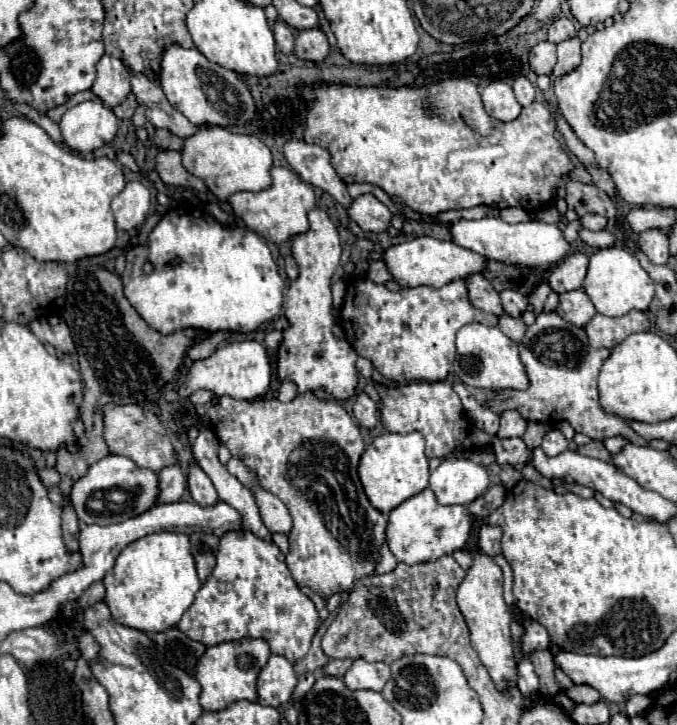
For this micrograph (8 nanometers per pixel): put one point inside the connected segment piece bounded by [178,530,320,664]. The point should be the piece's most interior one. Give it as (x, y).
(250, 594)

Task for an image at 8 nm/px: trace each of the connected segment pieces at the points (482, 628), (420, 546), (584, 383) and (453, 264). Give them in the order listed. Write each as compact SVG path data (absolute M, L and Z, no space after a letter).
M474 552L472 554L472 566L466 572L464 582L458 588L458 608L470 628L470 640L472 646L476 648L482 664L490 672L494 684L502 690L508 684L516 684L516 660L512 652L512 642L510 642L510 622L512 614L502 598L502 570L500 566L484 552Z
M424 488L420 494L404 500L390 512L386 526L386 542L390 552L398 562L416 564L426 560L436 560L444 554L452 554L456 548L462 548L470 534L470 514L464 506L440 506L430 488Z
M542 312L532 326L528 326L524 340L520 342L520 360L526 368L530 386L526 390L494 390L494 396L484 404L484 408L502 414L506 410L516 410L528 422L550 422L560 420L570 422L570 426L590 438L604 440L610 436L626 436L638 446L648 446L620 416L610 414L600 404L598 392L598 372L610 350L592 348L588 344L586 332L556 312Z
M420 236L414 238L410 242L404 244L396 244L390 246L384 252L384 262L392 274L392 278L400 284L400 286L446 286L452 280L460 280L460 278L468 278L472 274L482 274L486 270L488 258L484 254L460 248L452 242L444 242L444 240L436 240L430 236Z

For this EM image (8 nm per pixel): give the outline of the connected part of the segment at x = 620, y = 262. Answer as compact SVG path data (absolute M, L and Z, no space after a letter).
M618 244L592 254L582 288L592 298L596 310L604 316L624 316L630 310L646 310L656 294L654 282L648 272L640 266L638 258Z

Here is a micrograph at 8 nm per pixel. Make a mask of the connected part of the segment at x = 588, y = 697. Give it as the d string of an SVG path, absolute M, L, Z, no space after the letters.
M572 686L562 690L572 702L582 702L582 704L596 704L602 700L602 696L592 688L592 686Z

